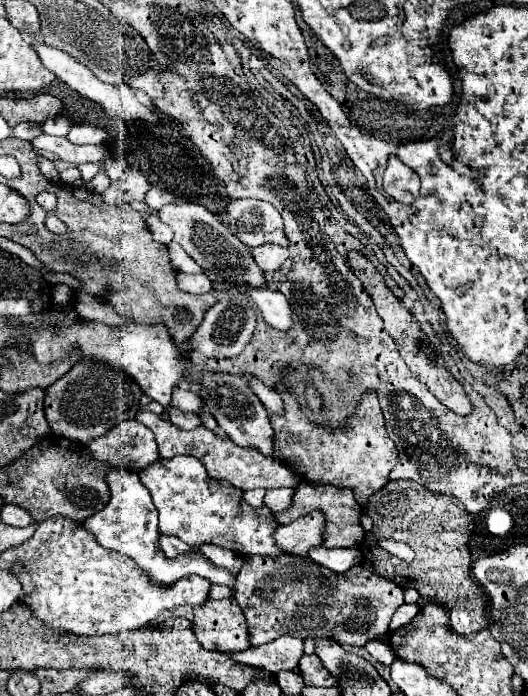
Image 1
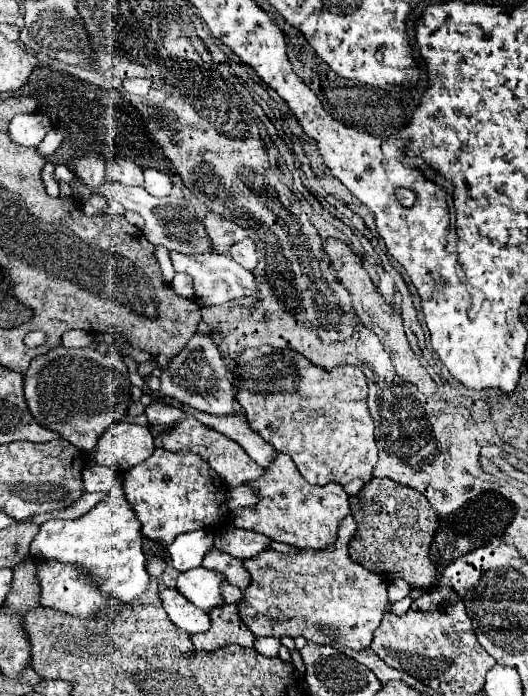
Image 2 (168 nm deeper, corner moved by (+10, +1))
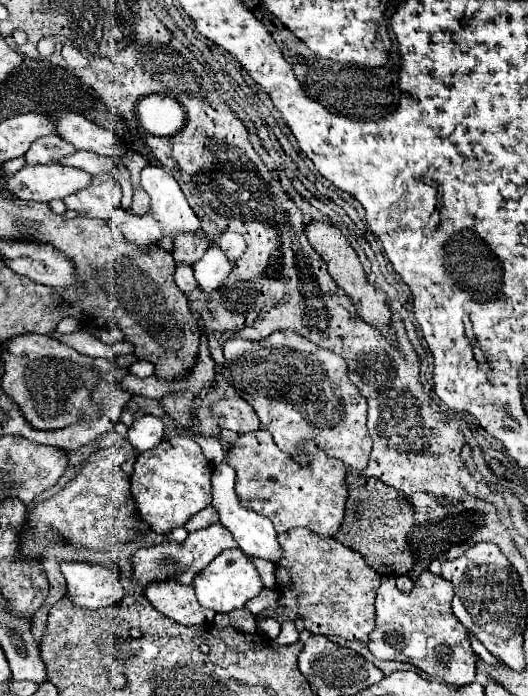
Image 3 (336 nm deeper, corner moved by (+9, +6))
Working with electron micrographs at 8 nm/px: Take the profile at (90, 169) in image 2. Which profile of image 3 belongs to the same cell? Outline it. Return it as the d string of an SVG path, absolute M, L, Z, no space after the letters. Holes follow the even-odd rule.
M47 135L47 137L39 137L37 141L31 143L31 147L25 153L27 163L37 165L37 163L49 163L61 157L67 157L75 153L75 149L71 149L71 145L67 145L67 141L63 141L61 137L55 135Z

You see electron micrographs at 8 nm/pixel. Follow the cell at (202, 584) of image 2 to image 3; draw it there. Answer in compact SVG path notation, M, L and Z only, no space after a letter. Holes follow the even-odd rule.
M235 547L235 549L225 549L223 553L219 553L201 573L197 573L193 587L203 607L209 607L221 613L221 611L233 611L233 609L245 607L247 601L251 601L253 597L257 597L263 591L263 581L255 565L243 553L243 549Z

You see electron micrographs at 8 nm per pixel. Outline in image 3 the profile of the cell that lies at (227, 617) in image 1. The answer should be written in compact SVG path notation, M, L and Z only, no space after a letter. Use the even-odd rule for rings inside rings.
M237 609L237 611L231 611L231 613L217 613L215 625L219 625L219 627L233 625L235 629L239 629L243 633L255 633L255 629L257 629L255 615L249 609Z

